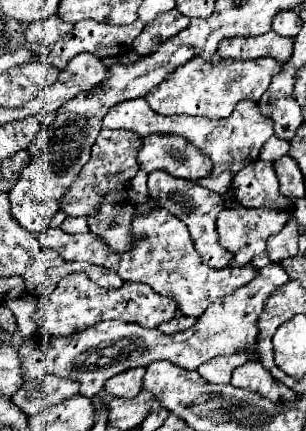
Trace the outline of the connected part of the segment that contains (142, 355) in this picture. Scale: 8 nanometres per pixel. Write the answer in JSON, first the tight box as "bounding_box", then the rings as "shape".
{"bounding_box":[20,264,288,398],"shape":[[[268,264],[264,266],[254,280],[228,296],[218,298],[204,312],[202,318],[194,324],[194,328],[176,334],[162,334],[158,328],[144,328],[138,324],[112,320],[98,322],[74,336],[34,336],[20,346],[20,362],[22,362],[22,380],[32,382],[44,378],[46,374],[54,374],[66,380],[74,380],[80,384],[80,394],[86,398],[96,396],[104,382],[124,370],[130,368],[146,368],[154,360],[168,360],[186,370],[196,370],[200,364],[208,362],[214,356],[230,356],[238,350],[248,350],[252,360],[258,360],[254,352],[254,340],[258,334],[256,322],[262,314],[262,308],[278,286],[288,282],[288,276],[282,266]]]}

